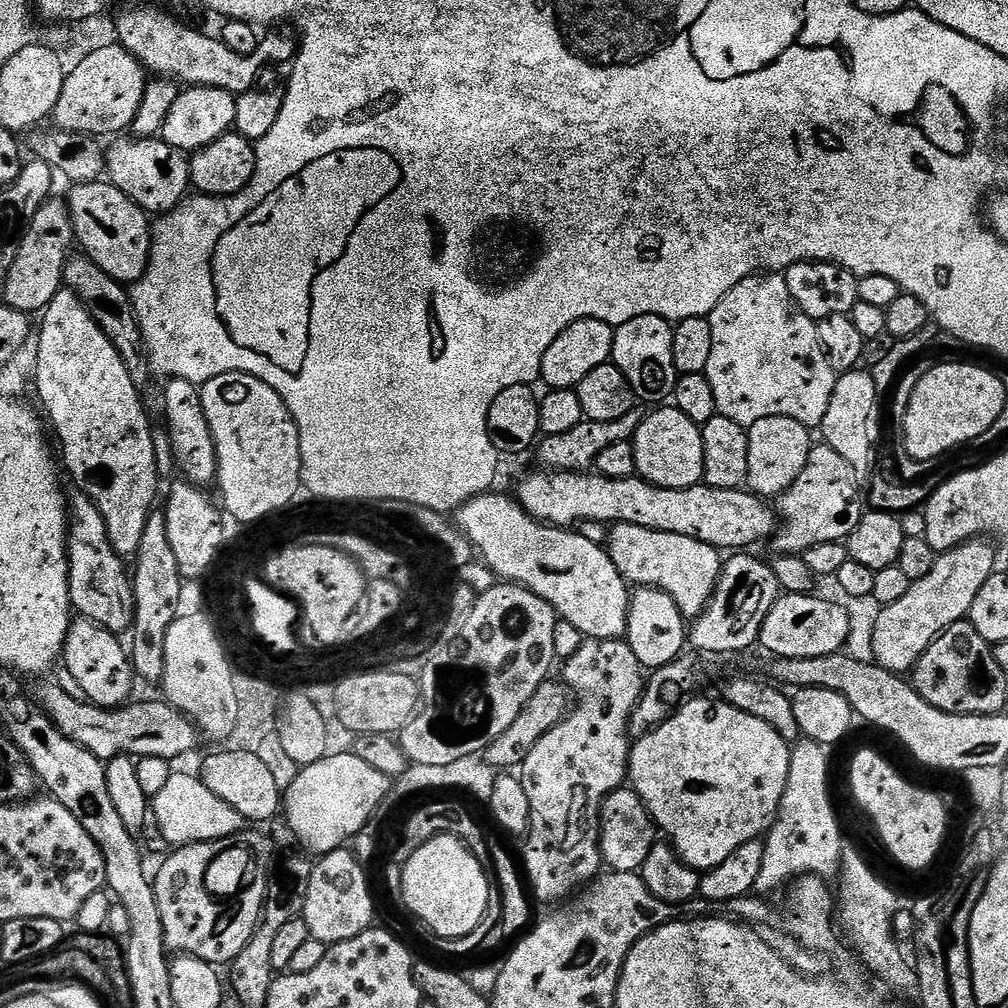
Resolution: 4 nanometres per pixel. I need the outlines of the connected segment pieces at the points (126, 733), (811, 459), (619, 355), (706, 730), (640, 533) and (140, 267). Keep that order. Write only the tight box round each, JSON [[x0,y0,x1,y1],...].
[[34,684,202,762],[774,443,866,554],[611,314,678,406],[628,698,792,874],[606,524,722,618],[66,182,152,286]]

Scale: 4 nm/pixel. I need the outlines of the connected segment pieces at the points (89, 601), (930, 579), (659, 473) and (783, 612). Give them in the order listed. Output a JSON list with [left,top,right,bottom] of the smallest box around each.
[[68,494,134,634],[873,538,998,674],[634,406,704,488],[759,594,850,658]]

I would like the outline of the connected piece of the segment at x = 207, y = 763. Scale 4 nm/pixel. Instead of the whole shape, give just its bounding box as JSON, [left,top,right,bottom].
[198,750,282,822]

